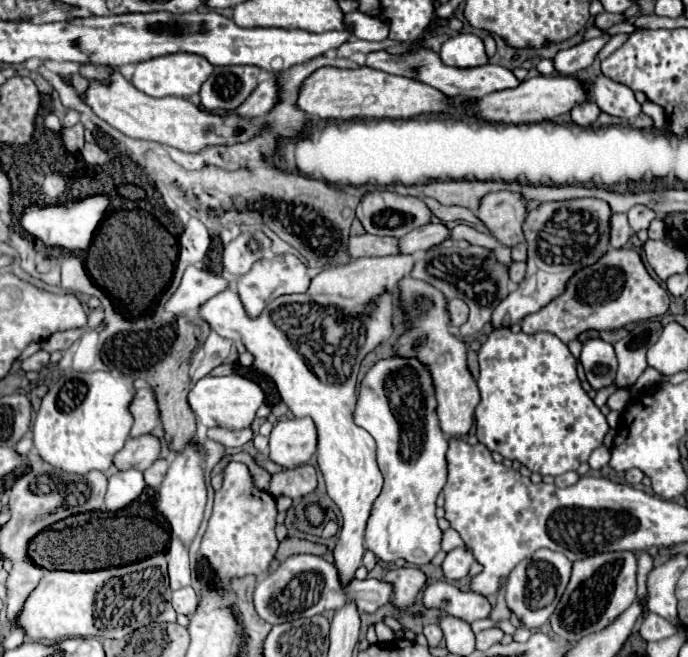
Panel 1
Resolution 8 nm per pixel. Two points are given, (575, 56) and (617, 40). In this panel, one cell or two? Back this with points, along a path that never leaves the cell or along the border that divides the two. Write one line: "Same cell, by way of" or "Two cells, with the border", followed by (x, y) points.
Two cells, with the border (597, 59), (600, 49), (602, 49), (602, 47), (604, 47), (604, 45), (606, 45), (608, 41), (610, 41), (611, 36)

